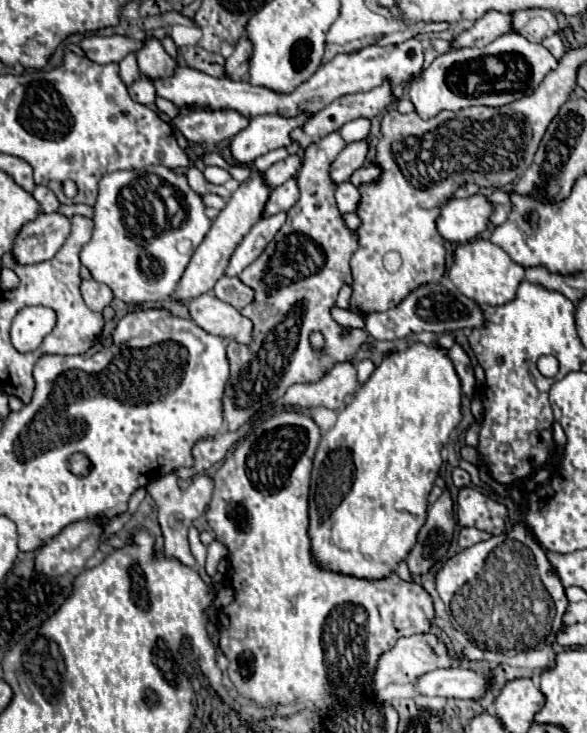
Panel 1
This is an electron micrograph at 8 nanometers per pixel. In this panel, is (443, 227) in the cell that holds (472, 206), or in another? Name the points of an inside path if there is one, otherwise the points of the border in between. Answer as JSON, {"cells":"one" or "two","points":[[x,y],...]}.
{"cells":"one","points":[[456,213]]}

